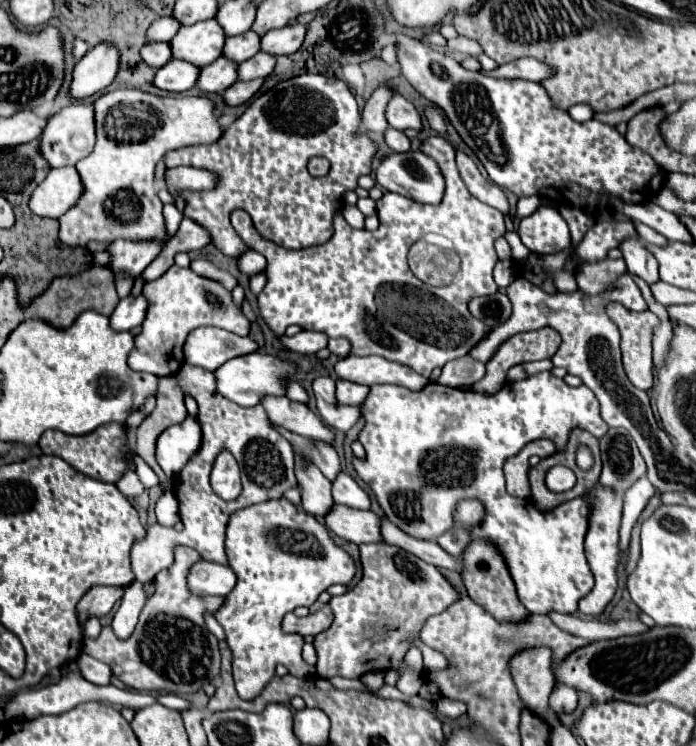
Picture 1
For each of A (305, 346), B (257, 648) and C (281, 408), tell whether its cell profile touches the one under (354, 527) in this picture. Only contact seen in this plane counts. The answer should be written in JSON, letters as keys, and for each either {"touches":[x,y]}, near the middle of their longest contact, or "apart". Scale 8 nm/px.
{"A":"apart","B":{"touches":[326,528]},"C":"apart"}

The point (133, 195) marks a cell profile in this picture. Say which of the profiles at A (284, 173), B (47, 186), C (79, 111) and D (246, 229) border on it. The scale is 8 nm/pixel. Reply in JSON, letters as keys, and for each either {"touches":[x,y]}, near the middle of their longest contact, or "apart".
{"A":{"touches":[194,145]},"B":{"touches":[80,193]},"C":{"touches":[94,132]},"D":"apart"}

